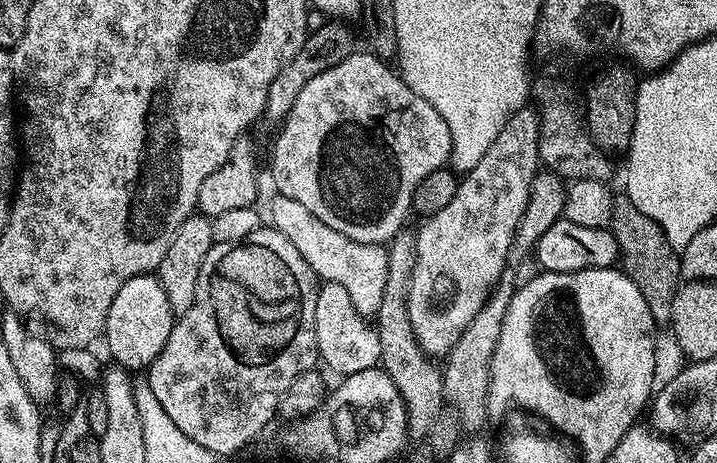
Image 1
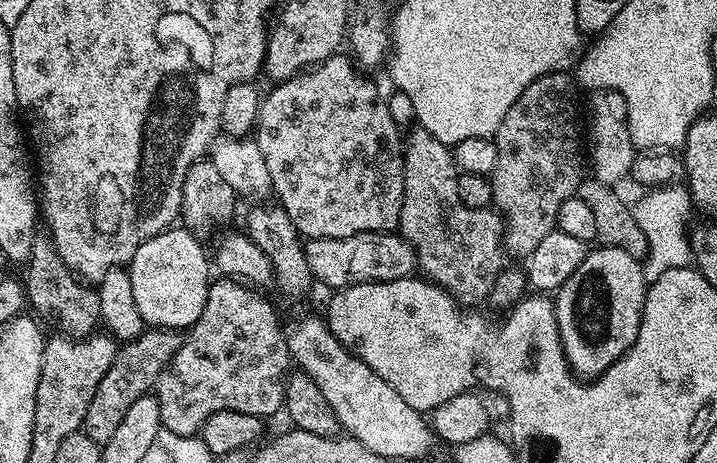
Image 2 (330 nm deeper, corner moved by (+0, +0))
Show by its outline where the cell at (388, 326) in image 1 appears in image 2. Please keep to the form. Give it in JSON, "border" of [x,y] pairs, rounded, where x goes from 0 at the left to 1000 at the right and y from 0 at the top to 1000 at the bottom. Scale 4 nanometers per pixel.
{"border":[[[580,272],[575,281],[561,320],[563,425],[556,508],[577,531],[584,585],[596,603],[626,631],[643,661],[674,659],[697,581],[706,570],[703,469],[686,445],[650,445],[644,428],[639,428],[642,371],[632,322],[611,307],[605,289],[589,274]]]}

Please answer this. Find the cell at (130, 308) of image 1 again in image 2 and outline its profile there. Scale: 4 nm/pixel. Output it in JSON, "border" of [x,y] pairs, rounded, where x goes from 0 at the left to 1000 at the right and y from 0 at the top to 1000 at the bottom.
{"border":[[[241,488],[232,501],[222,501],[215,514],[198,523],[187,549],[184,568],[177,572],[181,592],[181,620],[187,626],[187,654],[192,661],[192,678],[198,678],[202,702],[213,708],[244,708],[261,713],[276,695],[282,678],[282,661],[287,661],[293,603],[293,553],[285,546],[280,521],[255,488]]]}

